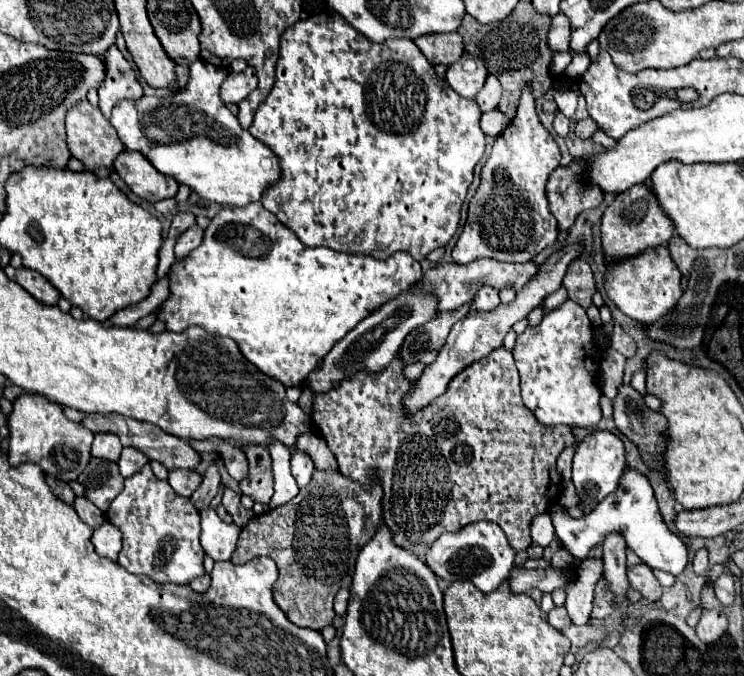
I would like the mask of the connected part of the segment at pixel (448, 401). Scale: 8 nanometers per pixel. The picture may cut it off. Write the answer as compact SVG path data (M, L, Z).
M498 348L494 352L490 352L486 358L482 358L480 362L474 362L472 366L468 366L468 370L462 370L460 374L456 374L456 378L452 378L448 390L444 392L444 396L436 398L436 402L428 404L424 410L416 412L414 416L404 416L404 408L402 408L402 398L404 392L410 386L410 380L402 374L402 366L404 362L400 362L400 356L396 356L392 360L394 364L388 366L388 370L382 370L380 374L356 374L356 378L352 378L352 382L344 382L344 386L338 386L336 390L330 390L328 394L320 394L314 396L314 414L312 420L316 424L316 428L320 430L322 438L328 442L332 454L338 460L340 472L364 486L368 486L368 482L372 480L374 474L380 476L382 480L382 488L384 488L384 498L382 498L382 510L384 510L384 522L386 526L394 532L394 534L404 534L410 542L424 542L430 544L432 540L436 540L440 534L444 532L456 532L460 526L466 526L468 522L476 522L476 520L488 520L498 524L504 534L508 536L510 546L520 552L526 550L532 544L532 536L530 536L530 524L534 520L534 516L548 512L548 504L552 500L556 500L562 492L562 476L556 470L556 460L560 456L560 452L566 446L574 446L574 434L570 426L544 426L540 424L534 414L522 404L520 398L520 380L518 380L518 370L514 366L512 354L506 348Z

